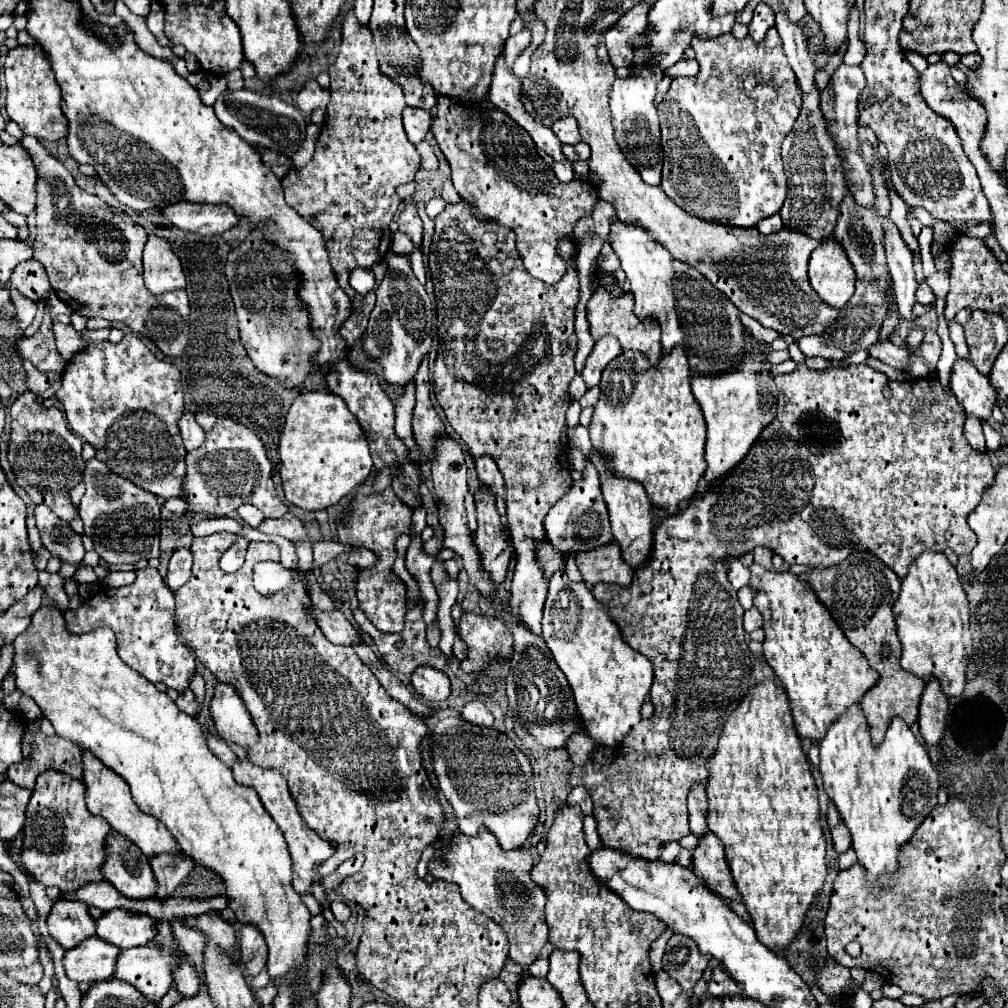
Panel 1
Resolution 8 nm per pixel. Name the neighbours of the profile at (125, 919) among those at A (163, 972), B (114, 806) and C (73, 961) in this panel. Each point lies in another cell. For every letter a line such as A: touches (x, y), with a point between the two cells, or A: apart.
A: touches (136, 946)
B: apart
C: touches (108, 942)

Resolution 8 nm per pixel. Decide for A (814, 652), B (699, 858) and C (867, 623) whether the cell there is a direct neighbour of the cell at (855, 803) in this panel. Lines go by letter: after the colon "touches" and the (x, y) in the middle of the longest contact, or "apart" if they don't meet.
A: touches (835, 718)
B: apart
C: touches (887, 725)

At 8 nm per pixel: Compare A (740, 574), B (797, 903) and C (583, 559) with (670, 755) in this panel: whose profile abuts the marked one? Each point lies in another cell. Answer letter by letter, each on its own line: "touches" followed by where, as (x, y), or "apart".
A: touches (727, 573)
B: touches (722, 731)
C: touches (632, 579)

